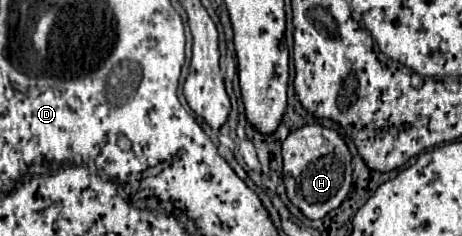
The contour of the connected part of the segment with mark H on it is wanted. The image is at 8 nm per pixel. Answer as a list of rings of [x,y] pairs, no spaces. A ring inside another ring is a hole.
[[[318,123],[294,129],[282,143],[282,157],[284,157],[284,185],[288,199],[308,219],[322,219],[326,213],[336,209],[350,193],[352,155],[338,131]]]

